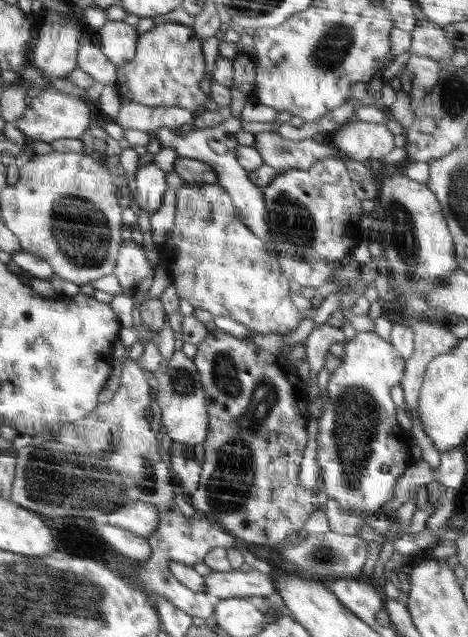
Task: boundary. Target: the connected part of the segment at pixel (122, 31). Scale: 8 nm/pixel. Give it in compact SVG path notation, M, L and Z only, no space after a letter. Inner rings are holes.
M108 20L99 29L96 37L102 52L116 67L135 57L139 36L136 29L123 20Z

